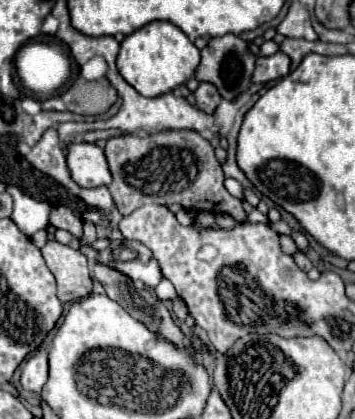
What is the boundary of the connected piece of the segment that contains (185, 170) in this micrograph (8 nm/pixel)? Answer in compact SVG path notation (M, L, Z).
M158 131L152 135L122 135L106 141L106 159L112 173L110 193L122 215L134 209L158 203L178 203L188 211L228 213L236 221L244 221L242 201L232 197L224 187L224 173L214 155L212 145L196 131Z

